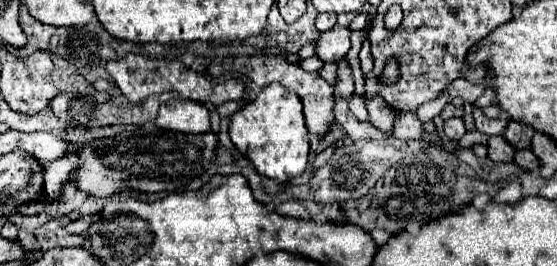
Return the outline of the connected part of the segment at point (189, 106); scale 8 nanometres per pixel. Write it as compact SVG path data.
M194 101L162 103L154 123L176 133L206 133L210 129L210 113L202 103Z

